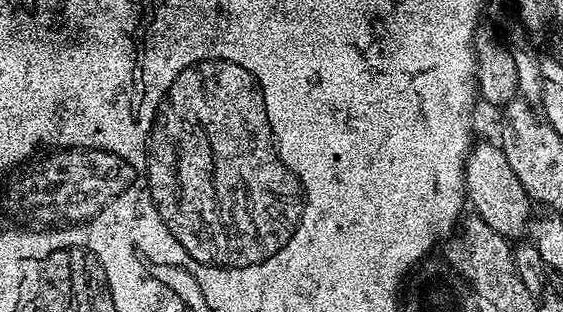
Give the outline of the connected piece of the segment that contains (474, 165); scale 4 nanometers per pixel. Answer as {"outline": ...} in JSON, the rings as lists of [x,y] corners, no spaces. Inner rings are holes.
{"outline":[[[477,142],[468,152],[464,161],[464,188],[471,210],[478,217],[482,217],[482,221],[486,221],[490,229],[502,233],[509,241],[519,240],[519,235],[529,230],[530,220],[533,218],[533,200],[528,198],[526,189],[522,181],[518,181],[514,169],[510,169],[506,153],[502,153],[502,149],[495,142]]]}

